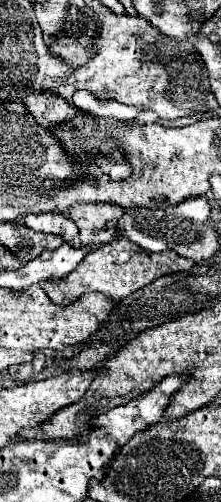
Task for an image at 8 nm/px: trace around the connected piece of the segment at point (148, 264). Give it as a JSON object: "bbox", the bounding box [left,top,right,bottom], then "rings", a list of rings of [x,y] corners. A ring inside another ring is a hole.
{"bbox":[42,238,194,304],"rings":[[[114,238],[110,244],[90,250],[70,276],[66,276],[62,280],[42,282],[42,288],[54,304],[70,304],[76,298],[80,298],[84,292],[100,292],[112,300],[122,300],[128,294],[144,288],[146,284],[154,282],[156,278],[160,278],[164,274],[178,272],[178,270],[190,270],[192,266],[194,266],[192,260],[182,258],[176,252],[152,254],[152,252],[146,252],[146,250],[130,244],[128,238]]]}

